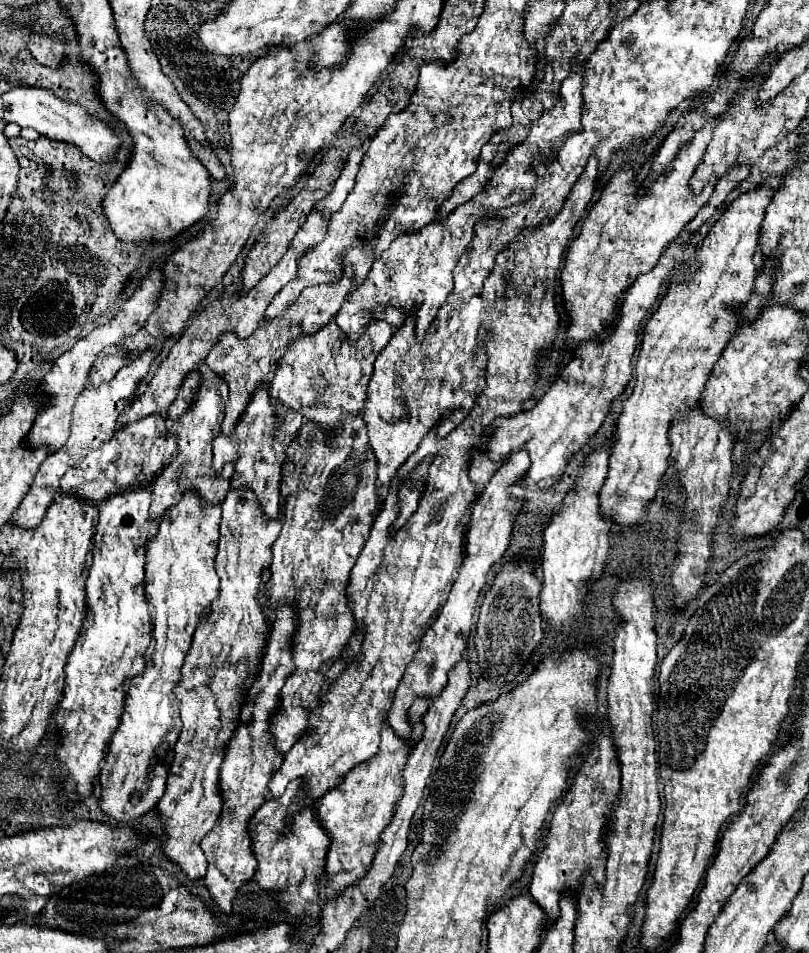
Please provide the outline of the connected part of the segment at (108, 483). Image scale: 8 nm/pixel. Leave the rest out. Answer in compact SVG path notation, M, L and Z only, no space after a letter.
M148 415L140 421L126 423L120 427L110 441L106 441L100 449L90 451L84 461L76 467L70 467L60 479L62 491L72 491L80 495L80 499L88 499L92 503L100 503L114 493L152 483L152 479L174 459L178 451L176 437L166 437L168 425L162 415Z

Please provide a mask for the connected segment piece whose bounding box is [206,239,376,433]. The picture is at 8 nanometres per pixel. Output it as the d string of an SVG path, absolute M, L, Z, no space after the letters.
M358 239L354 243L352 249L348 249L342 257L342 277L338 281L330 281L330 283L320 283L314 287L306 287L300 297L284 311L282 317L276 319L268 319L268 323L262 323L248 339L240 339L234 329L226 331L220 341L212 347L212 351L206 357L206 363L226 379L228 387L230 387L230 399L226 403L224 409L224 421L222 421L222 431L224 433L232 433L240 413L244 411L244 407L248 405L248 399L252 397L252 391L256 389L256 383L266 383L270 385L274 379L274 371L278 361L282 359L286 345L290 339L294 339L296 335L302 333L312 333L318 331L322 325L326 325L340 309L344 295L348 295L348 291L354 291L368 275L372 261L376 255L372 243Z

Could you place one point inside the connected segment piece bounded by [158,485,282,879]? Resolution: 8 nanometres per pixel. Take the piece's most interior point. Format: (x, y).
(224, 659)

